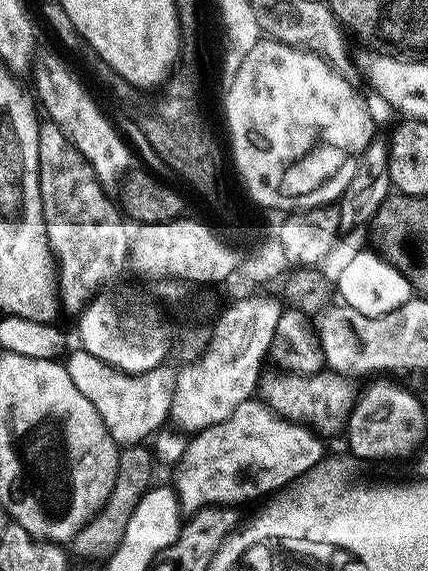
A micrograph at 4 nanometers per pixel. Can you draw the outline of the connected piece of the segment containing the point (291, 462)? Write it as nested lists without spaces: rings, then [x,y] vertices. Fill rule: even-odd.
[[[258,399],[245,400],[224,421],[199,430],[187,440],[187,448],[173,468],[175,471],[173,493],[178,501],[178,507],[184,513],[187,511],[187,514],[194,514],[203,508],[240,506],[239,504],[245,503],[246,500],[255,500],[266,492],[278,493],[292,482],[298,481],[308,469],[314,468],[324,459],[322,443],[324,444],[324,441],[311,429],[303,427],[302,424],[295,424],[291,420],[282,420],[276,412],[271,411]]]

